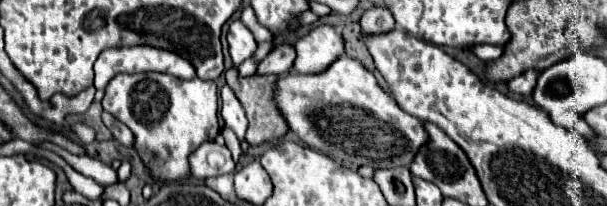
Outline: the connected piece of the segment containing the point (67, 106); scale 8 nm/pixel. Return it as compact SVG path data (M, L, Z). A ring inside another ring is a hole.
M17 86L29 104L29 110L41 118L47 118L51 122L61 124L71 114L85 114L87 108L93 102L95 88L87 88L77 96L65 96L65 94L53 94L49 100L39 100L35 86Z

